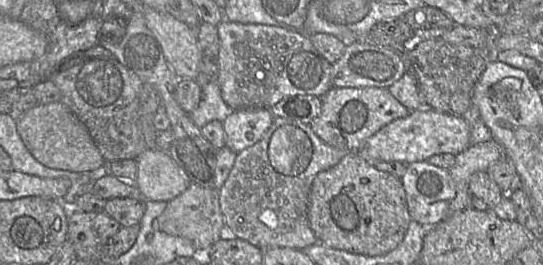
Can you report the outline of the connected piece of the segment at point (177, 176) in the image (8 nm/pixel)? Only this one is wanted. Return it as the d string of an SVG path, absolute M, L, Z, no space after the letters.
M145 149L135 160L137 194L147 201L168 202L190 185L188 176L168 152Z

